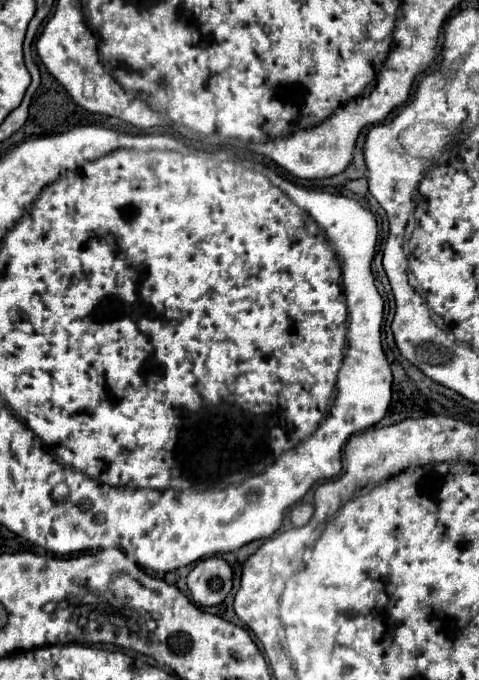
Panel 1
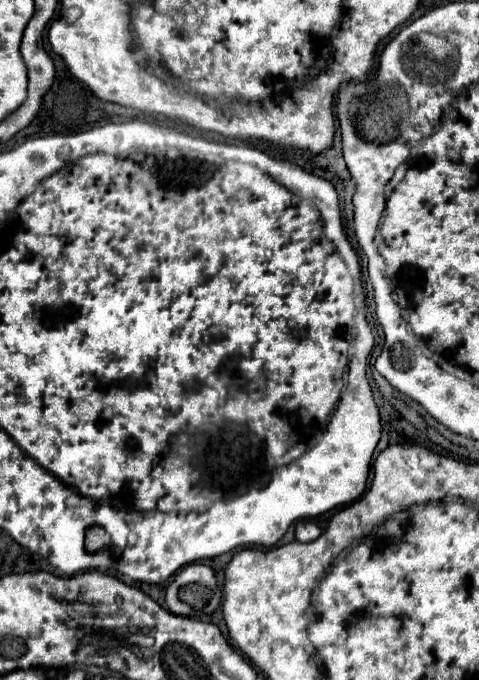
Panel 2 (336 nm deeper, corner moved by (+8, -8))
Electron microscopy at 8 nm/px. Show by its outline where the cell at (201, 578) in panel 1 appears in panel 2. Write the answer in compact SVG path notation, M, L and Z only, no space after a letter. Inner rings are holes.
M206 564L184 566L166 590L166 606L172 614L198 618L220 606L220 588L214 570Z

